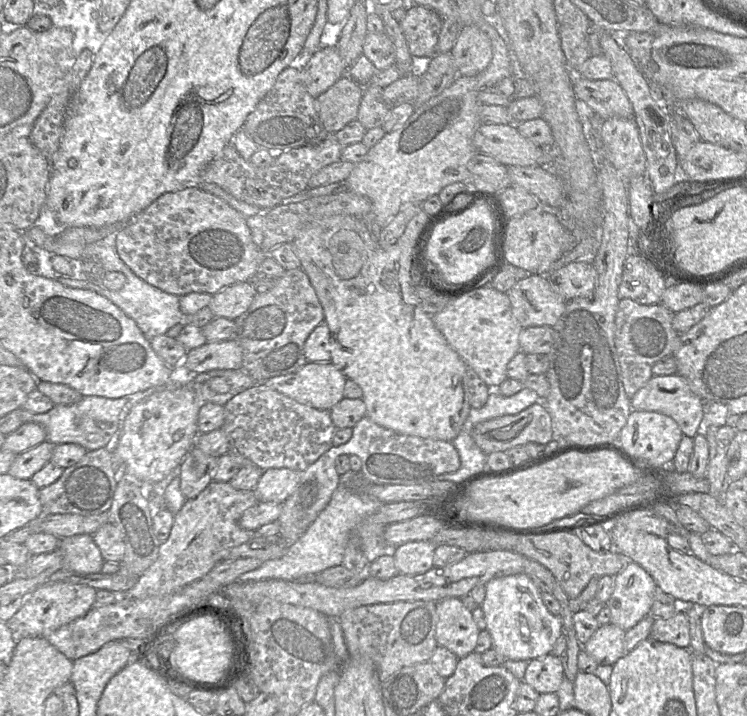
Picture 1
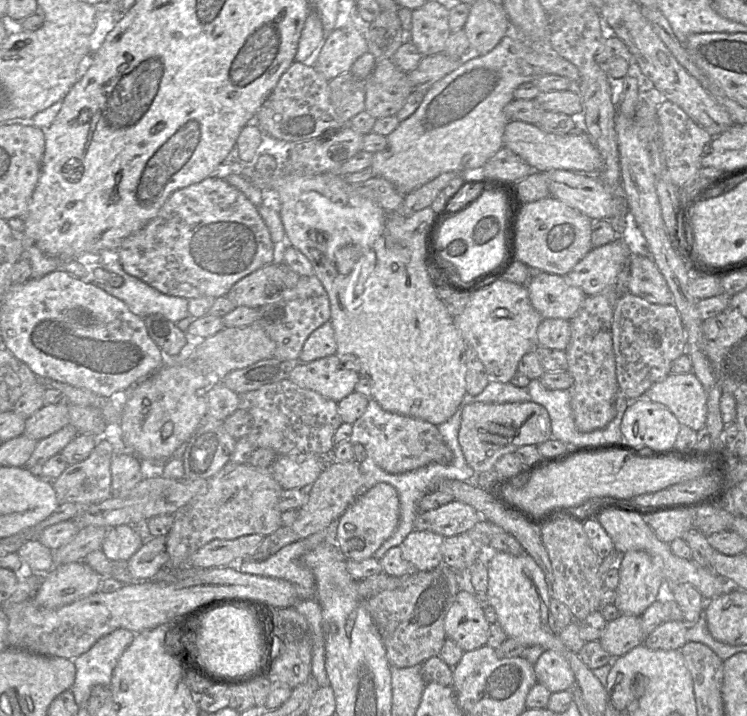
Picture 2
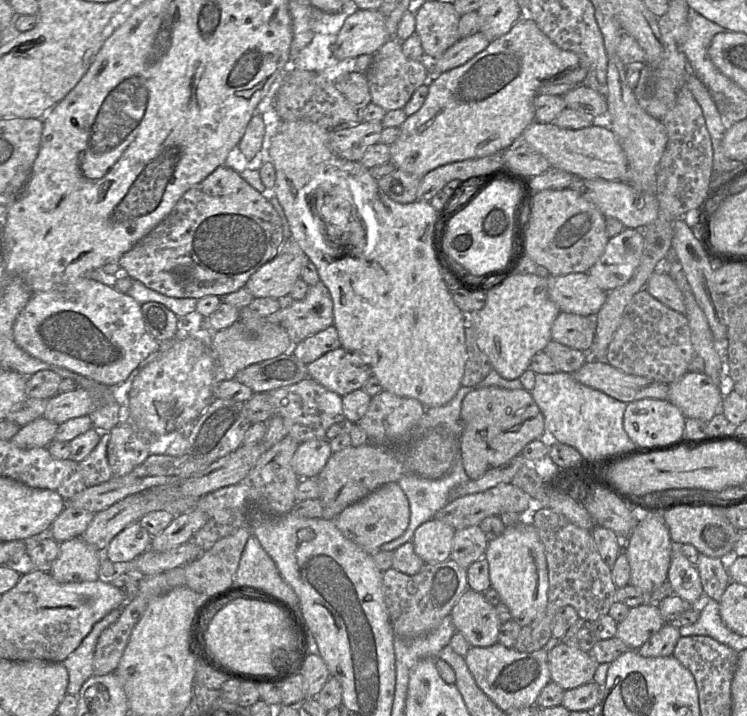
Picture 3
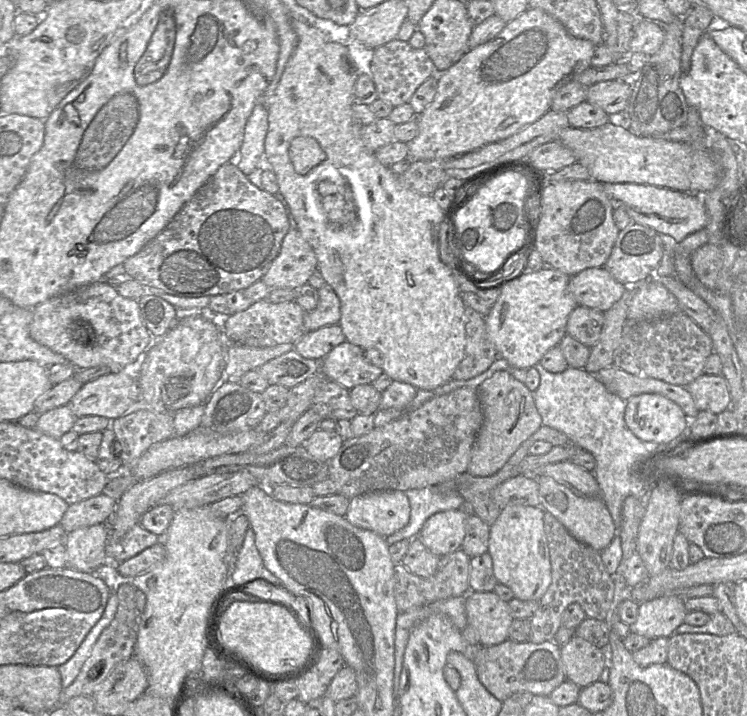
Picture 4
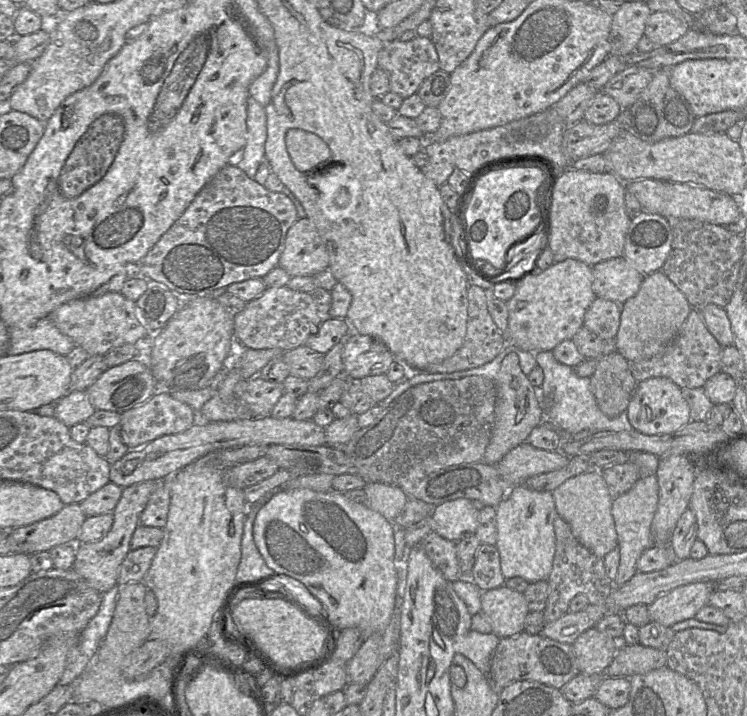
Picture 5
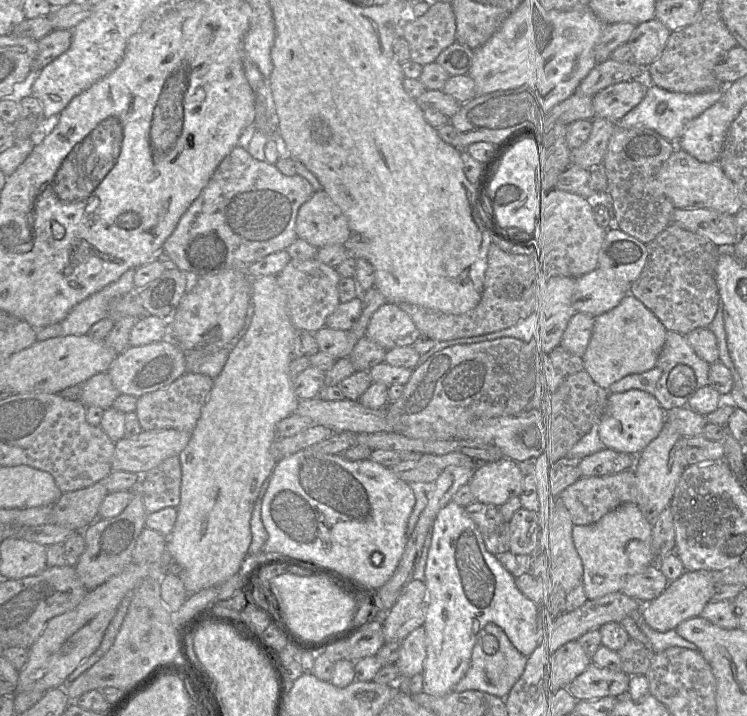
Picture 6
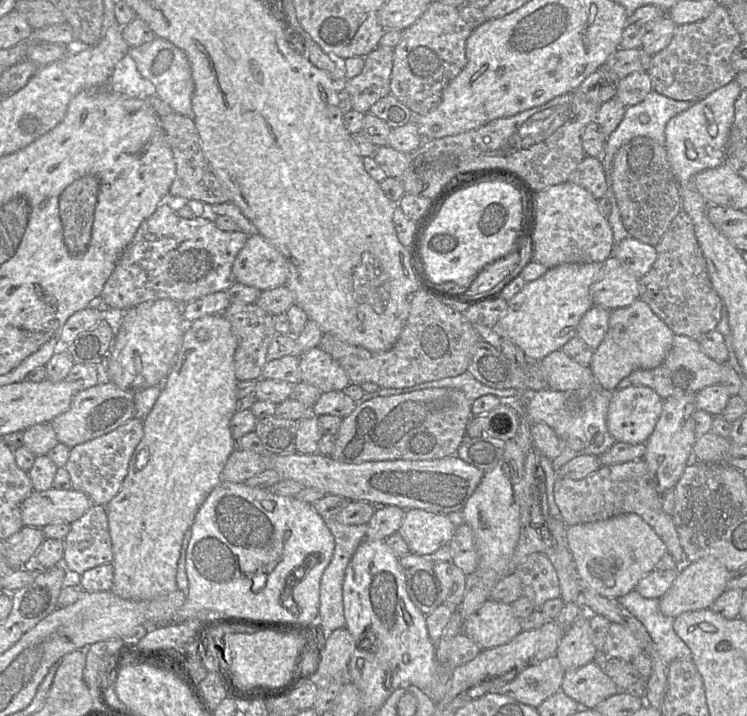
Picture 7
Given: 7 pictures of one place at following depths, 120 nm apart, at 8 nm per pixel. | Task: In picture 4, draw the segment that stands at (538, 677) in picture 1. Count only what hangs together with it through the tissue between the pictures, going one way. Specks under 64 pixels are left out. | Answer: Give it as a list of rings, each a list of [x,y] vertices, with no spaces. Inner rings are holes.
[[[577,636],[572,637],[565,645],[560,647],[560,650],[566,679],[581,688],[599,681],[605,666],[609,667],[609,648],[604,651],[583,638]]]

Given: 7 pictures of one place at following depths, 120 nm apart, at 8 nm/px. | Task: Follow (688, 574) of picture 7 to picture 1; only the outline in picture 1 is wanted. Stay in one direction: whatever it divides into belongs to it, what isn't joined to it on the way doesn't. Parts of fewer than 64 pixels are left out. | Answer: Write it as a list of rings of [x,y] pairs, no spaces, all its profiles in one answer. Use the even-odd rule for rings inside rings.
[[[612,623],[601,625],[591,638],[582,645],[582,649],[598,665],[613,665],[625,654],[625,634],[623,629]]]

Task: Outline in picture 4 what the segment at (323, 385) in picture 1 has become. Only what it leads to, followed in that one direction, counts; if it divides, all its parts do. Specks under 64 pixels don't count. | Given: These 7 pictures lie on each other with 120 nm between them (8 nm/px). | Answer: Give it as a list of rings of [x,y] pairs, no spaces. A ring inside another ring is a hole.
[[[344,341],[333,348],[321,361],[319,370],[331,381],[348,390],[361,384],[371,384],[382,373],[381,367],[371,364],[361,347]]]

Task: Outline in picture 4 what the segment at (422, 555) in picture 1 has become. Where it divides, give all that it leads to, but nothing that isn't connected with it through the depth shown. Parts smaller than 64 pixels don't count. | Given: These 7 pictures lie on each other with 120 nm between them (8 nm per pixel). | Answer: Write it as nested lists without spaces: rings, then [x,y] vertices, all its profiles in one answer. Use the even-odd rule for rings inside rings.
[[[462,508],[438,512],[427,519],[418,537],[431,553],[443,557],[461,548],[467,518]]]

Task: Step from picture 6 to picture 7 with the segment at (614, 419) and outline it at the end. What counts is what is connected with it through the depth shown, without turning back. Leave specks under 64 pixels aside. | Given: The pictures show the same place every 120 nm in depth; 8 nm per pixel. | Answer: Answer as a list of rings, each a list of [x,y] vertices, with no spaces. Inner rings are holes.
[[[629,386],[613,391],[607,411],[607,427],[616,442],[645,443],[654,431],[662,412],[663,399],[646,386]]]

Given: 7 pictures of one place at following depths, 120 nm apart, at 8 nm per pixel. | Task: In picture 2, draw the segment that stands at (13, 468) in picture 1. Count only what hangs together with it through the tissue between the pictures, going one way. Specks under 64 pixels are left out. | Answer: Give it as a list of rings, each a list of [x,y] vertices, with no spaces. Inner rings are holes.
[[[68,424],[48,437],[37,441],[36,447],[24,467],[40,476],[43,464],[55,454],[60,453],[77,435],[77,429]]]

